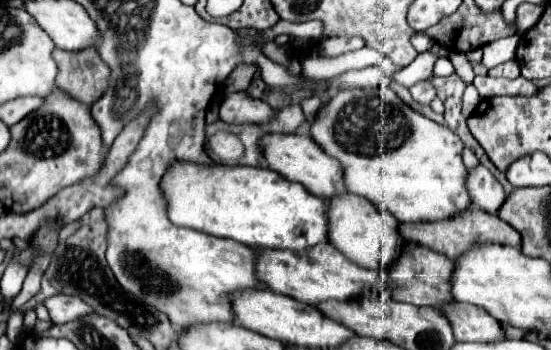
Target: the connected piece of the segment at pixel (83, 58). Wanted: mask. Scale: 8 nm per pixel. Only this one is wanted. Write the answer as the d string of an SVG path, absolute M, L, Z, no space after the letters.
M88 48L84 52L56 50L54 56L60 68L56 76L56 86L60 90L88 106L104 96L110 86L112 70L94 48Z

